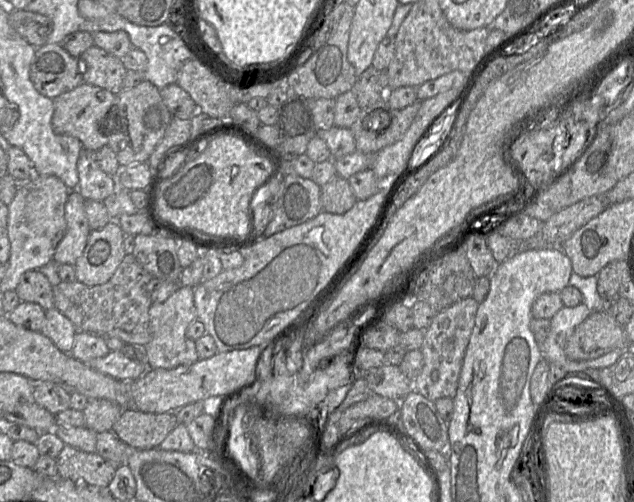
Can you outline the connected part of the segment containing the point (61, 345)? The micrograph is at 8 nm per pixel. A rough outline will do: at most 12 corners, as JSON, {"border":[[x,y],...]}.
{"border":[[55,307],[45,312],[41,333],[70,353],[78,330]]}

